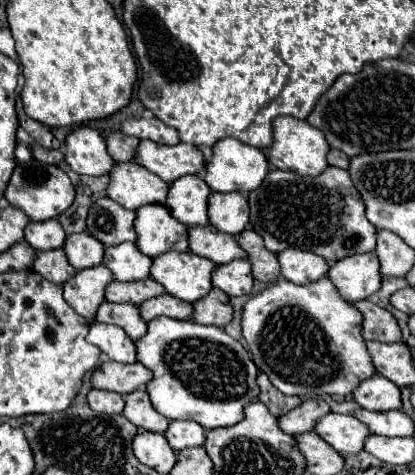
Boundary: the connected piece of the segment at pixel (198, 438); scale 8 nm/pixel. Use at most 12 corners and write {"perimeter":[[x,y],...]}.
{"perimeter":[[169,422],[169,446],[177,452],[201,446],[205,428],[195,422]]}

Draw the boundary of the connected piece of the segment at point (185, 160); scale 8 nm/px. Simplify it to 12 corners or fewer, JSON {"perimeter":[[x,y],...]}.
{"perimeter":[[141,140],[135,162],[171,184],[201,174],[203,154],[193,144]]}

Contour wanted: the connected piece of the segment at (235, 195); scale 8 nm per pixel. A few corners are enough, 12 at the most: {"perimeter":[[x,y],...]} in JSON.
{"perimeter":[[211,192],[207,216],[237,236],[249,222],[247,198]]}

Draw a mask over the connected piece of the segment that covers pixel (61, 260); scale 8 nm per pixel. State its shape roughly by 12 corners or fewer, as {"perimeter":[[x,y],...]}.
{"perimeter":[[61,248],[37,252],[31,270],[63,284],[75,270]]}

